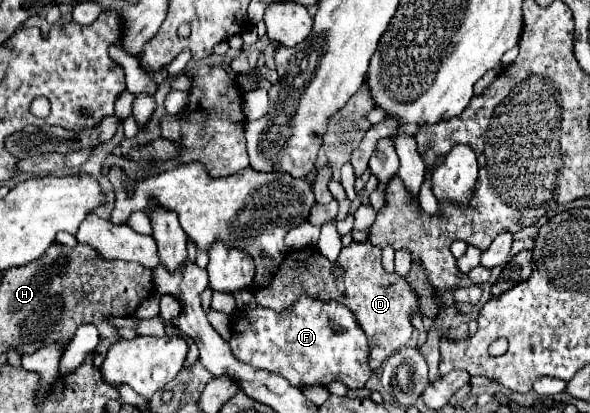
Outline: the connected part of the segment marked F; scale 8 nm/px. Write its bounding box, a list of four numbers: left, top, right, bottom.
[229,296,373,388]

